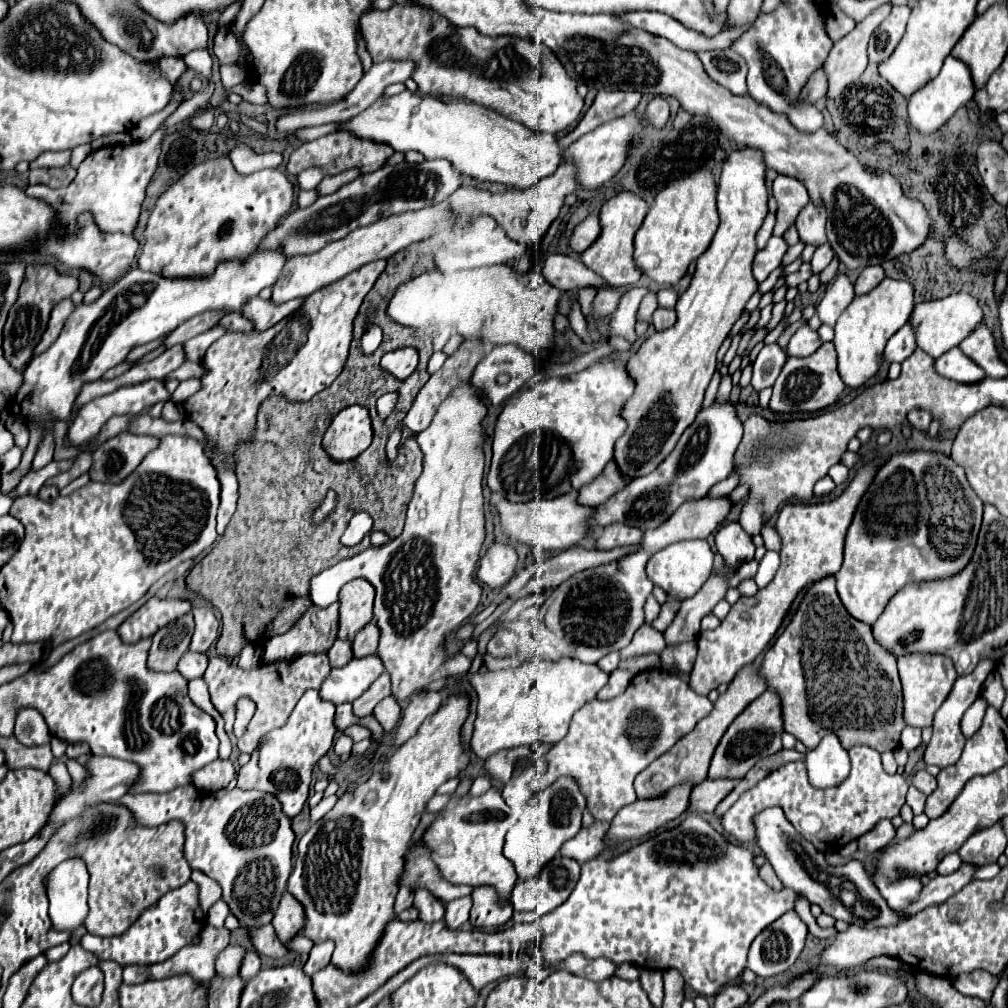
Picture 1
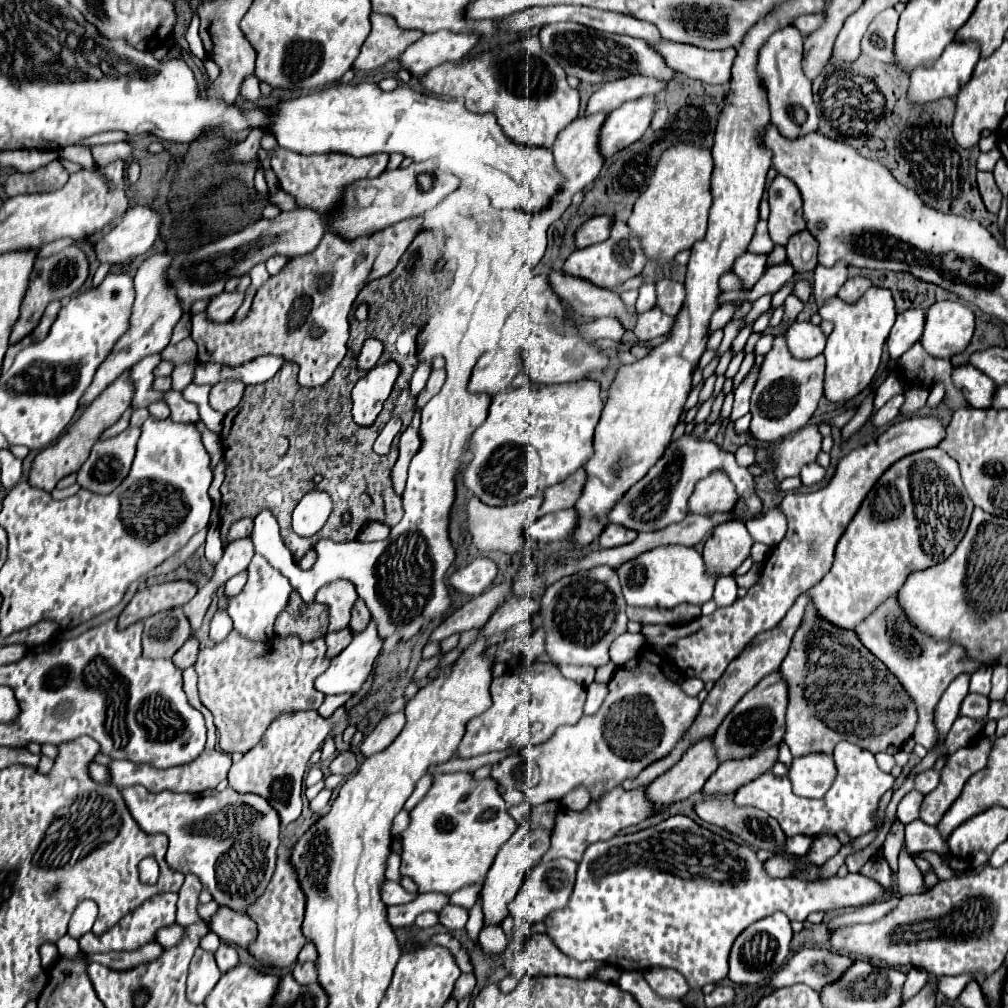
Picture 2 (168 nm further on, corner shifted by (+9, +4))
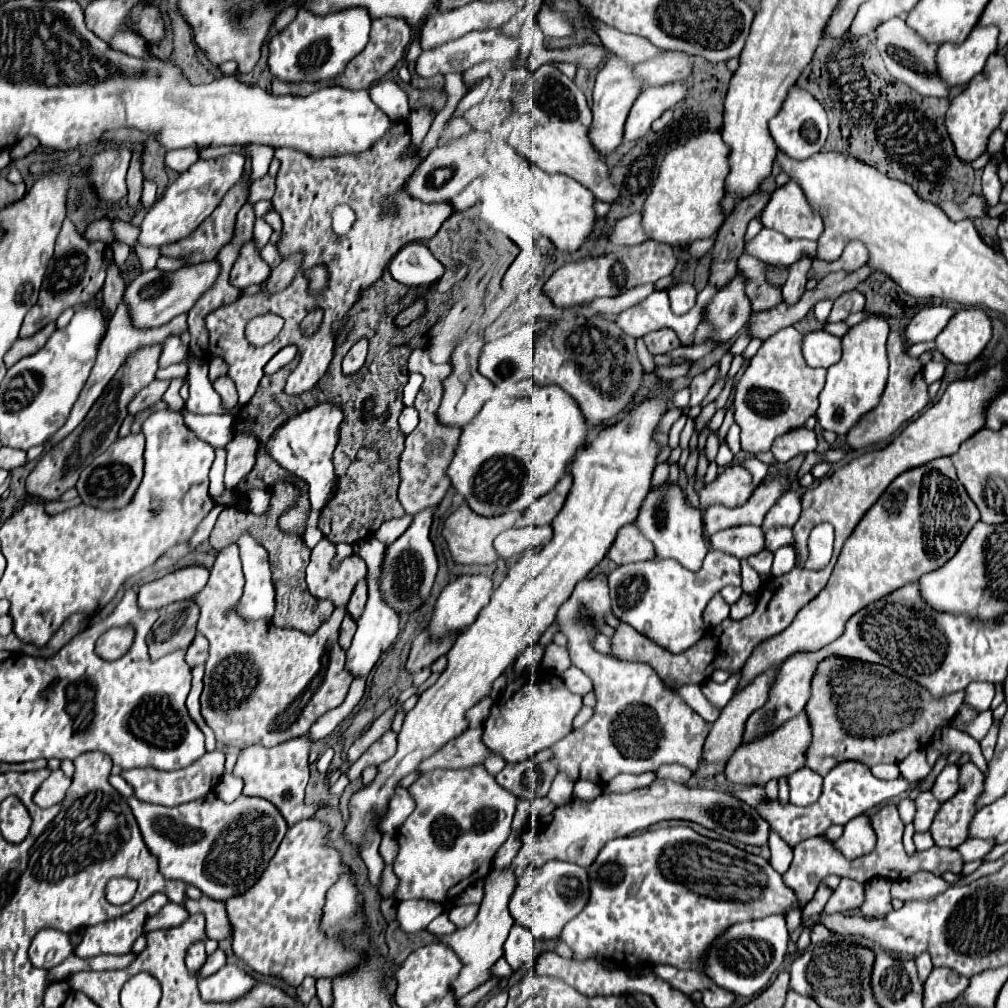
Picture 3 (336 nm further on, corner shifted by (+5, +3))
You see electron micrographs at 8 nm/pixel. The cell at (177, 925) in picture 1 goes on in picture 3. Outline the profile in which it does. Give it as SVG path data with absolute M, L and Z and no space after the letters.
M156 893L130 913L110 919L84 929L82 941L76 947L78 957L96 957L96 955L124 955L130 949L104 949L104 947L132 947L136 937L142 935L144 921L156 915L168 903L166 895Z

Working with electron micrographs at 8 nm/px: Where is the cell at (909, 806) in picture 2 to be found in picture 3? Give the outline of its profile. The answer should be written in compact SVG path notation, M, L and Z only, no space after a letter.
M924 791L918 799L916 799L916 817L914 817L914 829L916 831L928 831L936 813L940 809L940 801L930 793Z

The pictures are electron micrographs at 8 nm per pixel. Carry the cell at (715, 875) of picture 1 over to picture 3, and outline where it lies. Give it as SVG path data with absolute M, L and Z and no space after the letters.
M668 827L612 839L600 849L596 861L588 867L588 875L590 901L584 911L564 927L560 939L574 949L576 959L602 953L620 969L666 963L702 973L706 949L726 927L798 909L794 891L784 885L782 877L766 859L750 855L730 843L702 837L690 827Z

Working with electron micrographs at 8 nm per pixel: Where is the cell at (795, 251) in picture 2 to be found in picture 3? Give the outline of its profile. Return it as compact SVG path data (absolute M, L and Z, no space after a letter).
M802 257L800 261L796 261L794 265L790 265L790 275L786 285L782 287L782 297L786 305L794 305L798 303L798 299L804 293L806 287L806 269L810 269L810 257Z

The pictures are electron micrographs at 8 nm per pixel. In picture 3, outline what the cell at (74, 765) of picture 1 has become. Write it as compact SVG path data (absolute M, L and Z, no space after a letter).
M111 775L109 777L109 783L125 799L128 799L134 793L133 788L120 775Z

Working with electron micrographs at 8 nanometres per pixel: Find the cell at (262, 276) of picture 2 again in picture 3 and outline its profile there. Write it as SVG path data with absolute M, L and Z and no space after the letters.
M263 218L256 219L253 229L253 238L259 252L261 251L262 247L269 242L272 232L273 229Z

